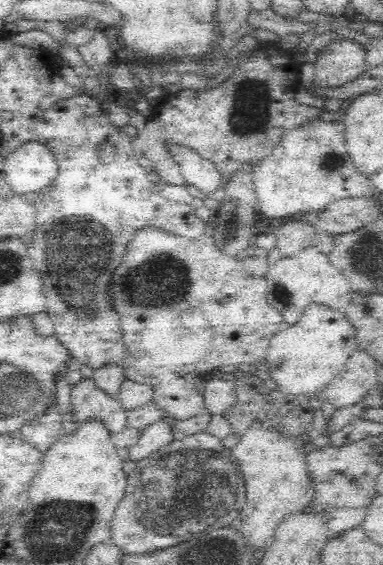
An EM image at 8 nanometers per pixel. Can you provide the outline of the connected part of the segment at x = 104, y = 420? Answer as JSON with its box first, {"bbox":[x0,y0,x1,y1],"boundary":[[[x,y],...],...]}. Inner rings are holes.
{"bbox":[70,379,127,438],"boundary":[[[81,379],[72,387],[70,410],[77,426],[89,421],[100,422],[111,438],[127,426],[126,412],[122,406],[99,390],[92,379]]]}

